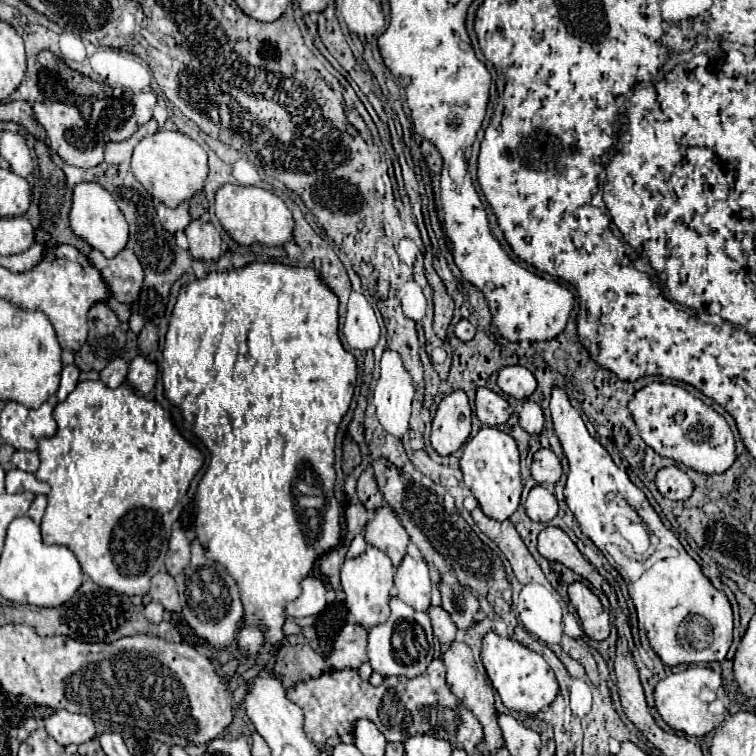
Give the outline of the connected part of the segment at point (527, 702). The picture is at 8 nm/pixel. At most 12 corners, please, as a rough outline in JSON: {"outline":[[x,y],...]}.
{"outline":[[488,632],[482,664],[508,710],[536,716],[558,694],[548,662]]}

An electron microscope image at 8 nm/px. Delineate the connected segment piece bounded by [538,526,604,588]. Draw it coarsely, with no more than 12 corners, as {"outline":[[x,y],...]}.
{"outline":[[554,526],[538,536],[538,552],[600,588],[602,576],[570,536]]}

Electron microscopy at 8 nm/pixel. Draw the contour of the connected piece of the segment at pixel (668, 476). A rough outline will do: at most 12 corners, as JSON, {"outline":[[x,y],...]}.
{"outline":[[676,466],[658,472],[656,488],[668,500],[688,500],[694,484]]}

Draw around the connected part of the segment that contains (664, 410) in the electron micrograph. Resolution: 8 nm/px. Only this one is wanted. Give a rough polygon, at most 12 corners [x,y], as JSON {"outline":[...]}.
{"outline":[[652,382],[628,408],[642,440],[702,474],[734,464],[728,422]]}

